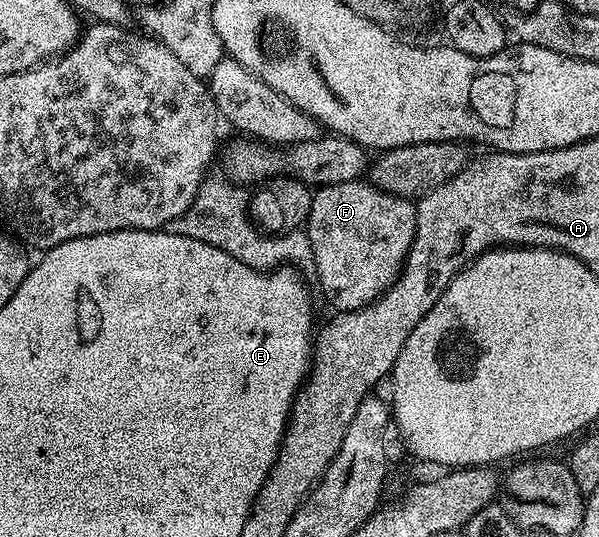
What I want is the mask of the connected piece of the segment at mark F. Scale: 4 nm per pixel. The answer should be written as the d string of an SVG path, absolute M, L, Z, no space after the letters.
M345 181L337 185L325 185L312 194L305 233L311 242L311 259L319 274L319 283L331 303L339 311L355 311L367 303L379 299L399 280L403 262L407 260L415 236L416 204L409 199L385 193L370 181Z

